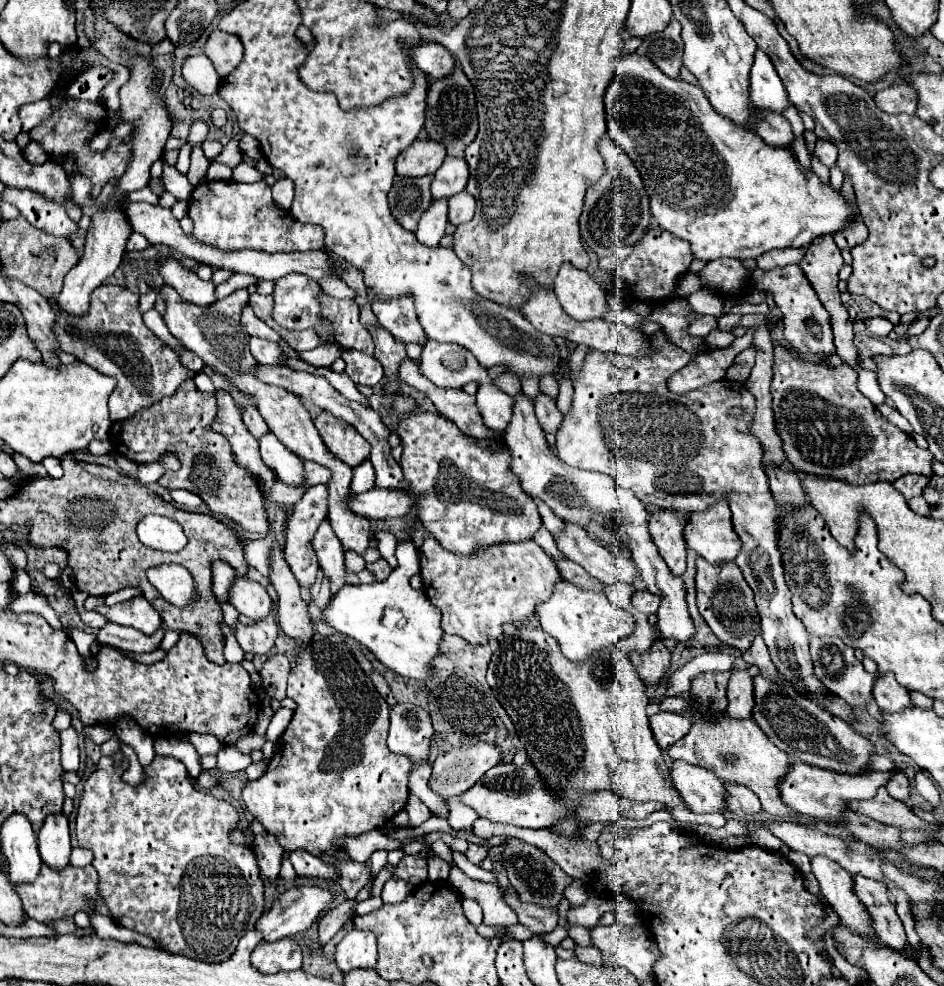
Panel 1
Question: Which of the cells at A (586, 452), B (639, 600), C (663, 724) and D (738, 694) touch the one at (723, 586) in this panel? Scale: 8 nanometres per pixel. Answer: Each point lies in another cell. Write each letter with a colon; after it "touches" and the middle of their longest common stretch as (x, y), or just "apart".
A: touches (753, 595)
B: apart
C: apart
D: apart

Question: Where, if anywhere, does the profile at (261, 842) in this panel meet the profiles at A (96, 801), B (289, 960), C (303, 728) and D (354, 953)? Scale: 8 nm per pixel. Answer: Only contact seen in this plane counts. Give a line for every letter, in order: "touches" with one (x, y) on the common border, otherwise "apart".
A: touches (258, 867)
B: apart
C: touches (276, 840)
D: apart

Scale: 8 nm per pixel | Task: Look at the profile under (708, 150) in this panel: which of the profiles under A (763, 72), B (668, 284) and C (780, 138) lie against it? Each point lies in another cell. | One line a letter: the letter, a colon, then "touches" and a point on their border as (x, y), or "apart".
A: touches (748, 129)
B: touches (677, 237)
C: touches (768, 143)

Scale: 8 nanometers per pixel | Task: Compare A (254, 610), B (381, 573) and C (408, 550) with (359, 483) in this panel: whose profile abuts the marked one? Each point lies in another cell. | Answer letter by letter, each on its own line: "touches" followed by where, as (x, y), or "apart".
A: apart
B: apart
C: apart

